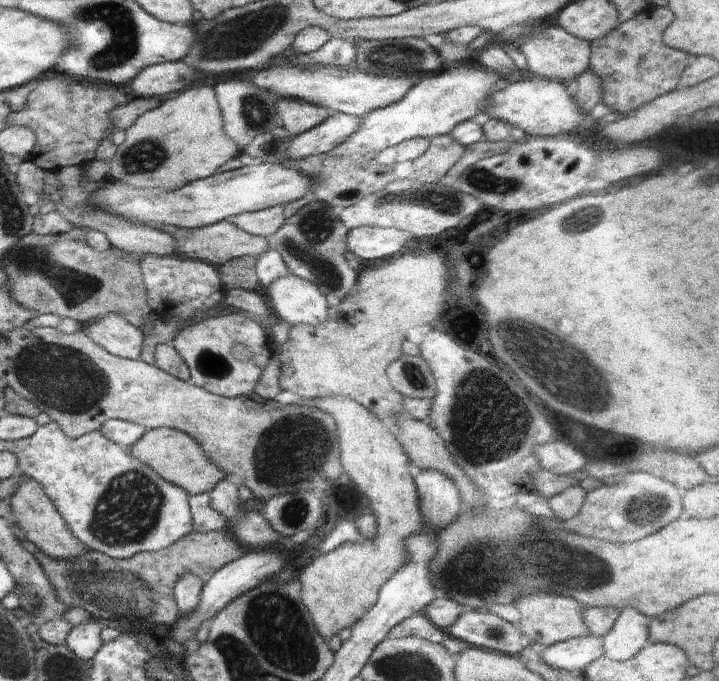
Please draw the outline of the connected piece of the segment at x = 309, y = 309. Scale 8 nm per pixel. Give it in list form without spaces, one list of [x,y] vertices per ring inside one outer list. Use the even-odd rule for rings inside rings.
[[[286,273],[275,278],[268,287],[272,314],[278,315],[292,326],[306,323],[319,325],[328,316],[325,294],[311,280]]]

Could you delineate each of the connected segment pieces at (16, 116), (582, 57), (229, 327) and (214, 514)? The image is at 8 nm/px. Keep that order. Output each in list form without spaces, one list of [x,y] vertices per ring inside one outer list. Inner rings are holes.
[[[66,73],[44,80],[40,78],[39,82],[28,94],[26,106],[7,116],[5,126],[14,124],[32,129],[36,144],[29,155],[31,160],[48,152],[48,156],[56,156],[56,160],[60,160],[56,171],[66,168],[68,164],[79,167],[88,164],[95,158],[100,141],[116,130],[110,120],[110,111],[115,106],[126,104],[130,98],[114,86],[80,81]]]
[[[555,21],[545,23],[537,28],[531,28],[530,34],[523,39],[520,38],[518,43],[520,50],[524,52],[528,60],[528,70],[532,70],[538,76],[546,76],[548,79],[565,80],[566,78],[576,78],[582,74],[591,59],[591,42],[568,34],[560,25],[556,26]]]
[[[238,313],[221,314],[183,328],[172,340],[172,347],[189,368],[189,382],[221,397],[244,396],[254,391],[270,357],[276,352],[273,338],[258,323]]]
[[[209,493],[190,495],[188,504],[191,510],[194,531],[222,531],[227,528],[225,516],[211,507]]]

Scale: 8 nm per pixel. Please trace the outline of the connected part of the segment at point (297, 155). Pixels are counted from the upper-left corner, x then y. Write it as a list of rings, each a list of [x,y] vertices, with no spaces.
[[[336,113],[318,126],[296,135],[290,143],[287,159],[303,159],[315,154],[328,153],[340,146],[357,131],[361,117]]]

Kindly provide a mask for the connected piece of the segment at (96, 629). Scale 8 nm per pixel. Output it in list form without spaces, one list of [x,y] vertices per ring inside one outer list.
[[[92,619],[86,624],[73,627],[68,633],[65,643],[74,654],[79,656],[79,659],[90,661],[103,645],[102,639],[100,639],[102,629],[103,625]]]

